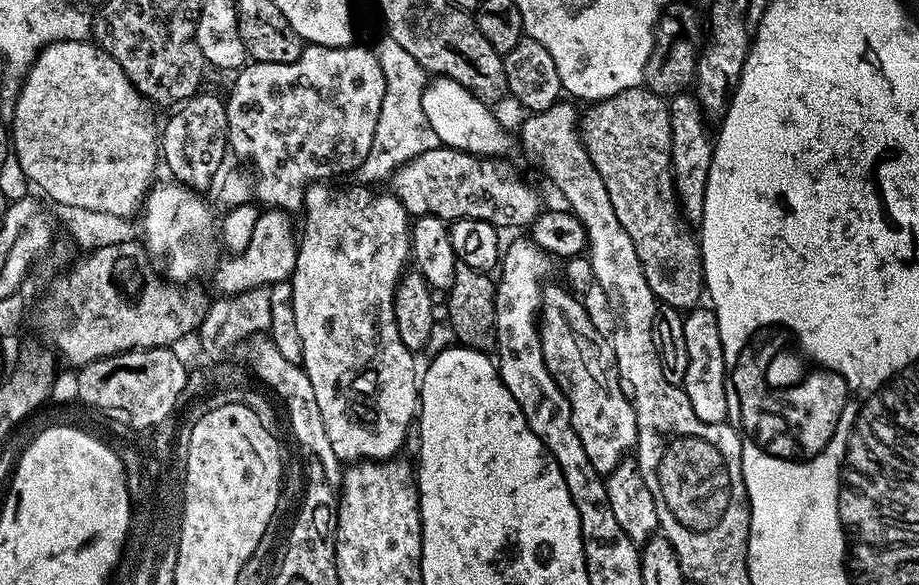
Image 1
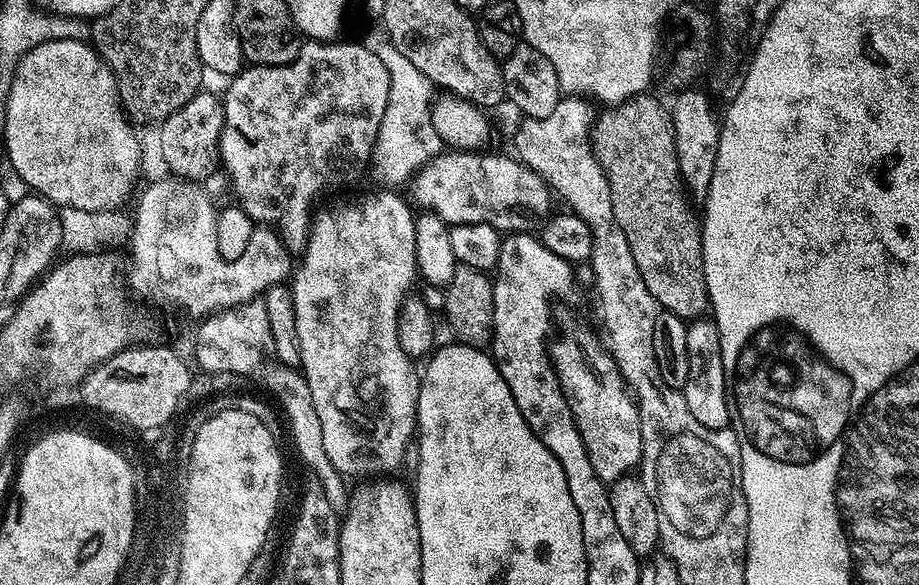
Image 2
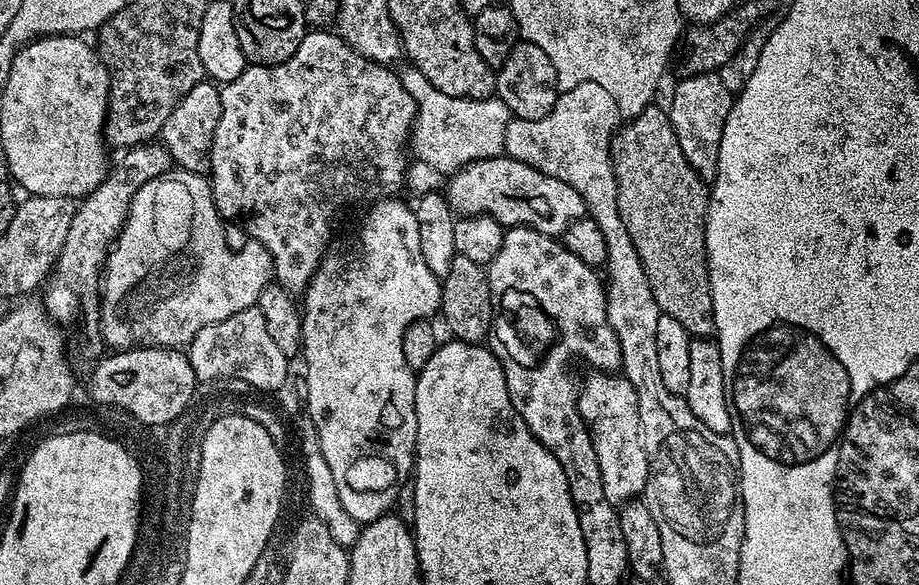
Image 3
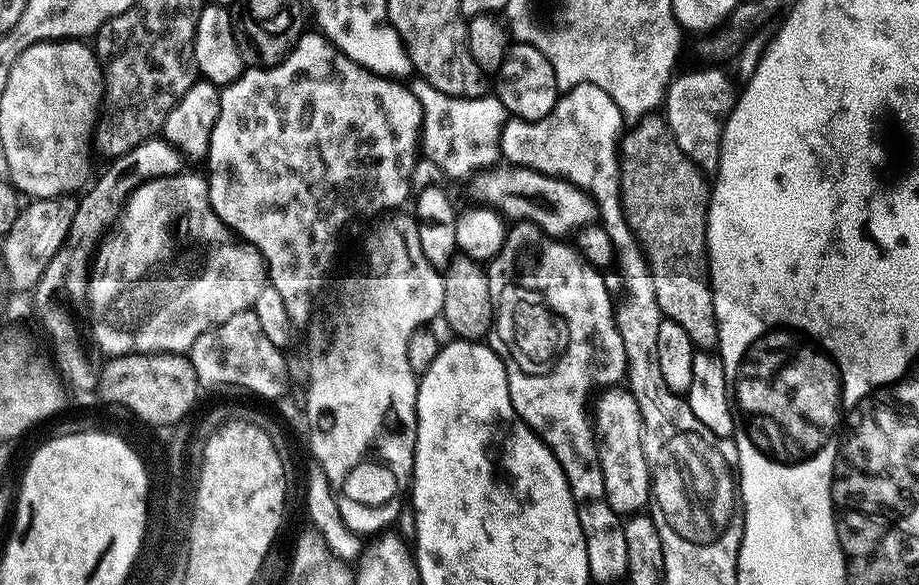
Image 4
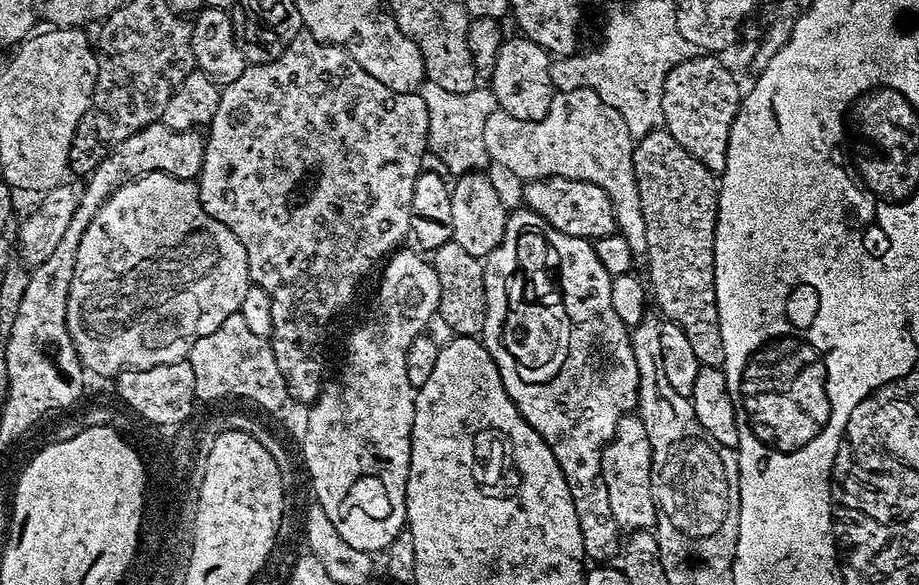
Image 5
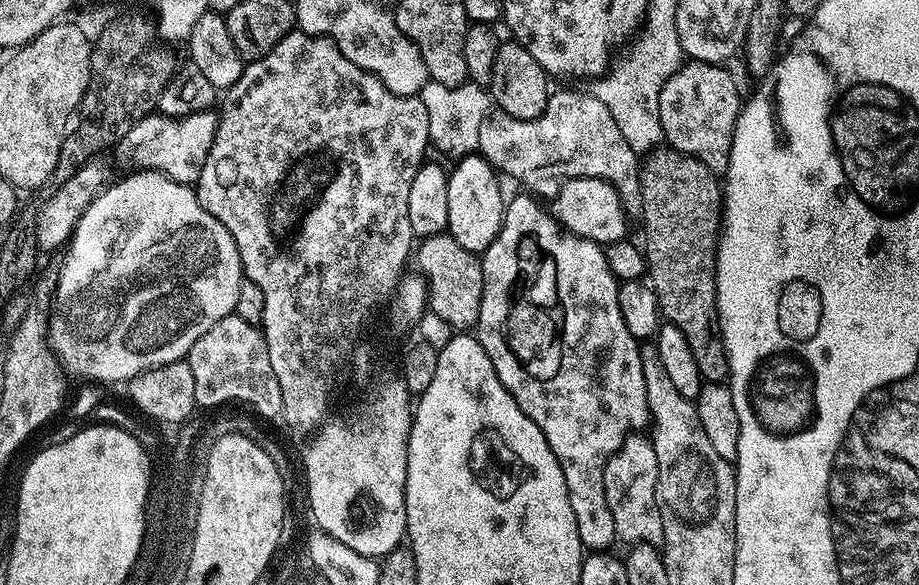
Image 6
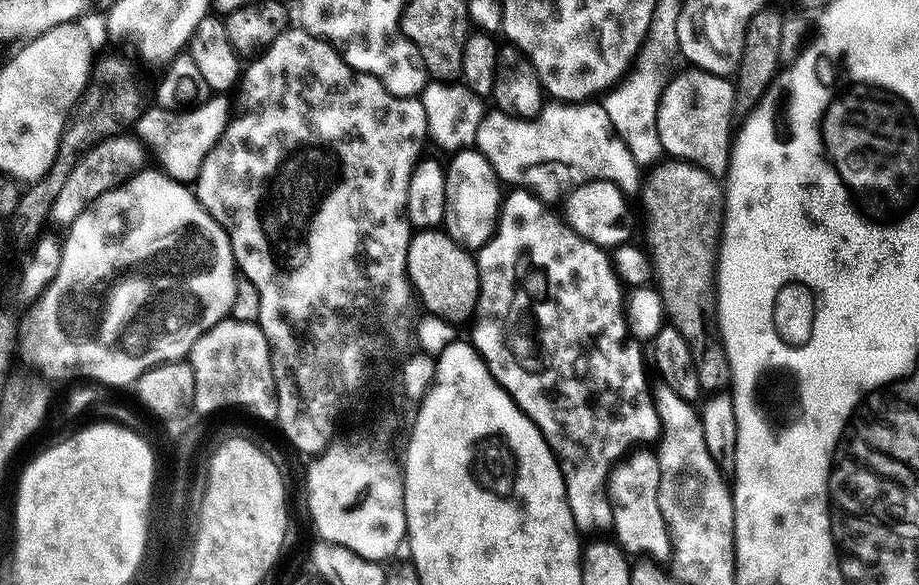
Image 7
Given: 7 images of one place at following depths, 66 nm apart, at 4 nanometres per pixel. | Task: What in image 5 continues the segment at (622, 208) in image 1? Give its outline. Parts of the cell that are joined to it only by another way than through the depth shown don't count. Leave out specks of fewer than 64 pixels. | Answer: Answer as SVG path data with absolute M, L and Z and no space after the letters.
M663 127L635 141L634 178L638 182L638 198L642 202L642 218L646 218L646 246L648 254L647 283L651 295L656 295L659 315L665 321L676 324L686 334L702 368L723 368L726 349L722 346L722 326L718 322L718 302L714 286L714 238L718 214L718 180L713 172L706 170L698 158L694 158Z

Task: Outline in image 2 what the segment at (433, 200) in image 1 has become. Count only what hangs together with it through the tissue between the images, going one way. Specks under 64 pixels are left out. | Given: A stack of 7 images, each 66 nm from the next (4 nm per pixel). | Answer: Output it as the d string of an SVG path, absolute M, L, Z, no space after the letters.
M446 150L416 173L411 181L411 199L421 209L434 212L450 226L458 224L485 224L501 234L532 234L553 215L554 193L547 182L534 170L530 170L515 155L499 156L496 152L484 150Z

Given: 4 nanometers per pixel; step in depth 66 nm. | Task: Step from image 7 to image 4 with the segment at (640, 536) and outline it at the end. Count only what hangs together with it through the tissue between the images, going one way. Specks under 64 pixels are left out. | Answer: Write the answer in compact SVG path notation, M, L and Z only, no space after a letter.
M624 386L616 388L603 394L596 412L594 406L594 427L606 482L606 498L618 515L627 518L643 513L649 507L652 475L648 473L648 459L644 453L642 410L638 410L638 402L631 390Z

